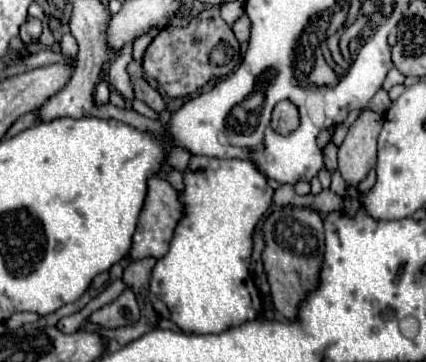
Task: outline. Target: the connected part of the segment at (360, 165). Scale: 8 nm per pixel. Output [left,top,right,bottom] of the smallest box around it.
[339,109,383,185]

